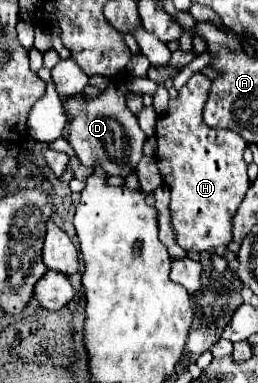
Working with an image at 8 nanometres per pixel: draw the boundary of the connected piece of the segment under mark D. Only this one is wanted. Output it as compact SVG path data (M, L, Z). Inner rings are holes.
M110 84L96 98L86 98L84 92L68 98L64 102L64 114L70 126L66 140L84 166L94 168L94 164L100 164L110 176L118 174L122 178L136 168L138 160L142 158L146 134L138 126L138 118L126 106L126 88L122 84Z

